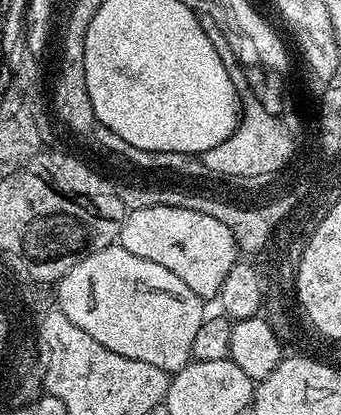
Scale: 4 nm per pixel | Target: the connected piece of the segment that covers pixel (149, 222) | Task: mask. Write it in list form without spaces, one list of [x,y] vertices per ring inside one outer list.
[[[144,207],[127,212],[117,244],[124,251],[132,251],[132,255],[140,255],[140,259],[148,259],[152,263],[160,263],[160,267],[168,267],[172,275],[179,277],[196,295],[203,299],[217,298],[222,289],[228,271],[240,260],[239,244],[220,223],[220,219],[212,219],[202,211],[188,211],[188,207]]]

